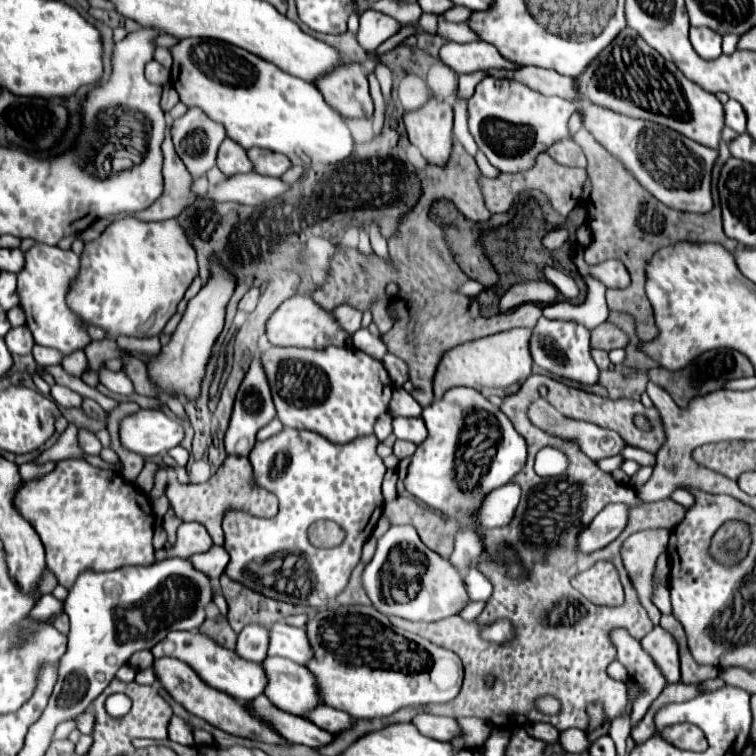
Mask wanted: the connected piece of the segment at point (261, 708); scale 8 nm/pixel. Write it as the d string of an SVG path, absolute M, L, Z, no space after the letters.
M263 694L249 702L249 712L253 712L253 716L269 724L281 738L285 738L291 744L319 748L321 744L329 744L333 740L333 734L317 728L313 722L275 708Z

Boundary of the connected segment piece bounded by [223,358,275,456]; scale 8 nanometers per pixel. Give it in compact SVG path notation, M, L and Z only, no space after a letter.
M255 358L245 380L241 382L241 388L237 392L235 398L235 406L233 406L233 414L231 414L231 422L229 428L225 432L225 450L227 454L235 454L235 456L247 456L255 444L255 434L269 424L275 418L275 408L273 408L273 400L271 400L271 390L269 384L265 380L265 372L261 372L261 362Z

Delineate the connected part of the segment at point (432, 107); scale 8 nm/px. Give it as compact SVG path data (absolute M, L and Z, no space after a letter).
M429 98L421 108L405 112L403 124L409 142L417 146L431 164L445 164L453 144L453 108L441 100Z

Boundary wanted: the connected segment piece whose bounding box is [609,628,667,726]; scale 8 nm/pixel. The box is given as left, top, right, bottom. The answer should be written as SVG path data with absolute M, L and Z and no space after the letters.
M615 628L609 636L613 646L617 648L617 660L627 668L629 678L643 686L643 694L639 694L633 700L631 724L635 726L645 716L647 708L661 694L667 682L661 676L659 668L653 664L651 656L641 648L641 644L625 628Z

